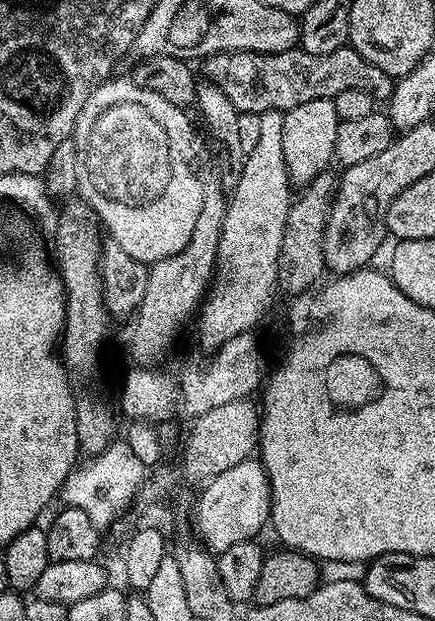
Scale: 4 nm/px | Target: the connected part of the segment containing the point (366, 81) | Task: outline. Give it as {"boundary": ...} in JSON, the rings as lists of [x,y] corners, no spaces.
{"boundary":[[[300,47],[279,53],[214,53],[201,65],[206,76],[203,78],[209,84],[220,87],[239,113],[285,113],[292,107],[300,107],[300,103],[312,103],[312,99],[332,99],[340,95],[340,91],[364,91],[372,95],[375,102],[386,103],[390,100],[395,82],[388,71],[380,71],[376,63],[368,63],[364,55],[349,47],[328,51],[328,55],[308,55]]]}

